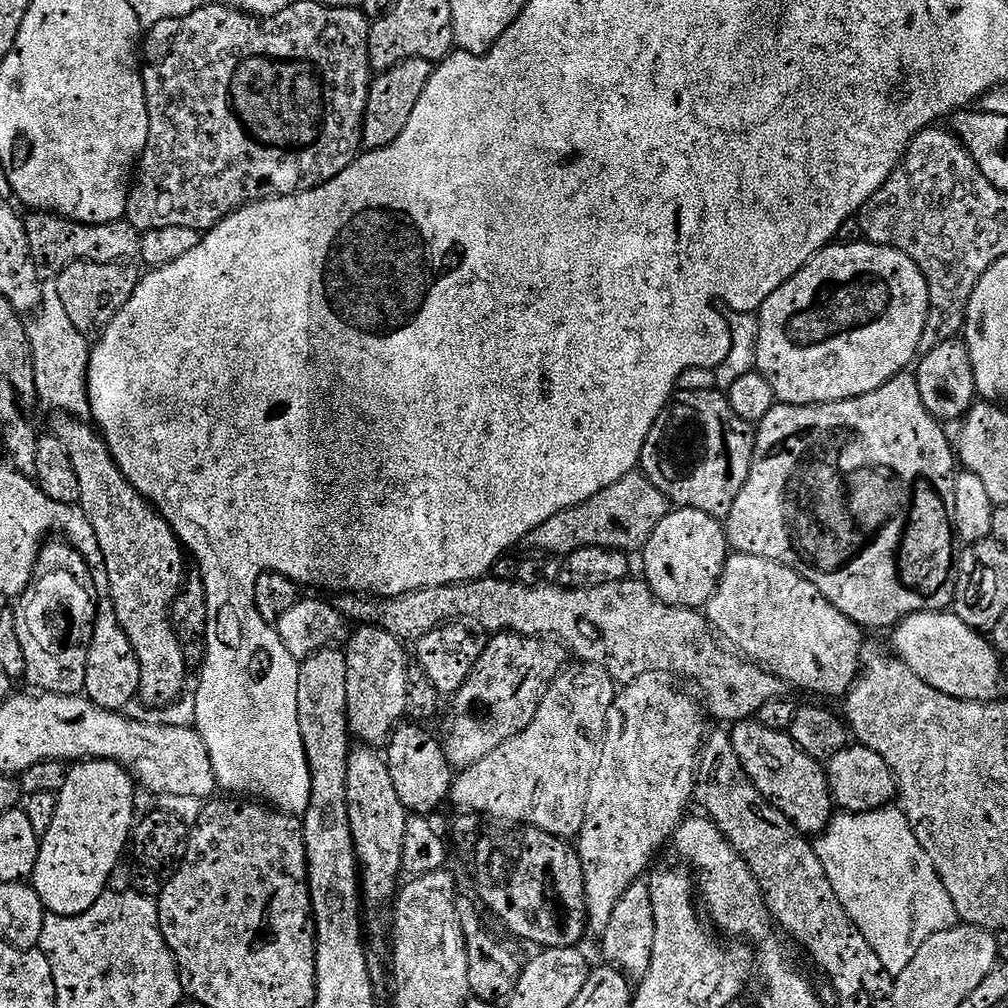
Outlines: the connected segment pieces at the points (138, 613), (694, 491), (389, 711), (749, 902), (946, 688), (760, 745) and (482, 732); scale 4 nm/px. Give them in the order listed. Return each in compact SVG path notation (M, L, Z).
M56 412L53 415L52 420L52 432L56 435L58 443L64 447L64 452L69 456L70 466L74 470L74 474L78 474L78 490L80 491L80 498L78 501L79 507L84 509L84 513L88 516L88 520L92 523L92 529L96 535L94 544L95 547L100 547L100 552L104 555L104 572L108 575L108 584L112 587L112 608L111 611L116 617L116 621L122 626L122 630L126 630L126 634L130 638L130 642L134 646L134 654L138 658L140 663L140 691L138 693L139 703L147 706L149 709L165 708L168 705L174 703L176 700L181 699L182 693L180 692L184 688L184 679L188 676L188 664L184 661L184 648L180 645L180 640L176 637L177 629L172 622L172 604L175 602L175 598L178 595L177 585L182 583L186 577L186 570L184 570L184 556L186 560L186 552L182 547L180 539L174 534L174 530L170 527L163 516L152 507L149 501L145 500L143 496L138 494L138 490L134 490L134 486L130 481L122 474L122 470L118 466L118 462L112 456L112 451L109 450L107 442L99 431L91 423L85 422L83 419L70 416L66 412Z
M677 391L664 413L654 422L646 442L642 446L639 467L645 476L666 494L673 505L702 510L717 518L727 518L734 506L734 498L742 494L756 449L756 433L753 425L744 421L731 409L723 391Z
M360 626L346 647L346 706L348 707L348 727L357 741L369 746L384 746L392 739L392 733L405 719L408 710L408 677L410 663L404 653L405 641L390 634L383 626Z
M687 817L681 821L672 839L677 854L686 860L697 872L698 892L702 894L713 922L722 930L734 935L750 938L763 945L768 938L778 933L775 917L765 902L761 886L747 862L721 834L709 817Z
M925 610L916 612L913 616L905 616L899 624L895 625L891 633L896 643L895 655L904 661L918 678L922 678L934 690L942 690L942 694L950 694L954 698L963 700L991 701L1000 684L1001 657L990 643L987 635L981 634L977 629L971 628L965 620L952 610Z
M756 718L741 720L730 730L734 752L759 792L783 812L801 834L818 836L834 816L834 801L828 788L827 769L794 742L791 733L768 728Z
M501 632L489 640L492 641L483 645L478 662L464 685L454 692L456 701L452 704L452 721L448 724L448 737L443 737L442 743L446 758L456 770L482 762L486 754L498 750L498 746L526 730L526 726L534 722L534 714L538 714L538 706L547 694L548 687L566 667L565 649L555 639L521 636L518 632Z

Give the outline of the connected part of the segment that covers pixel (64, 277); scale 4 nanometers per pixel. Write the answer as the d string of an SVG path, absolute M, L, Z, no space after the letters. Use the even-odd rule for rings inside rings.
M79 260L70 266L59 269L60 276L54 281L54 287L58 298L62 298L62 306L66 306L66 314L70 322L79 332L85 334L99 333L114 319L118 310L122 308L134 294L138 286L142 272L136 269L132 262L117 262L103 264L102 262L90 262Z

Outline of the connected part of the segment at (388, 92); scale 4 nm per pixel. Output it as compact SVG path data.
M415 56L409 60L399 60L393 68L383 69L373 79L368 85L368 101L364 115L365 149L385 148L400 137L402 130L406 130L406 122L410 122L410 114L414 114L414 106L418 106L418 98L422 98L422 90L426 90L433 71L433 61Z

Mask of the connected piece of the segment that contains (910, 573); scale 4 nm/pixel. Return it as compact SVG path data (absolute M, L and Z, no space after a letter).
M919 480L913 488L912 505L909 508L908 525L905 528L905 538L901 545L901 551L898 556L899 570L903 577L906 577L909 587L916 589L922 594L935 594L947 589L947 582L952 576L952 568L956 566L956 552L954 556L955 535L951 532L941 532L944 528L943 524L938 522L932 523L931 520L946 520L948 516L947 503L942 500L943 495L935 488L935 485L929 483L928 480Z

